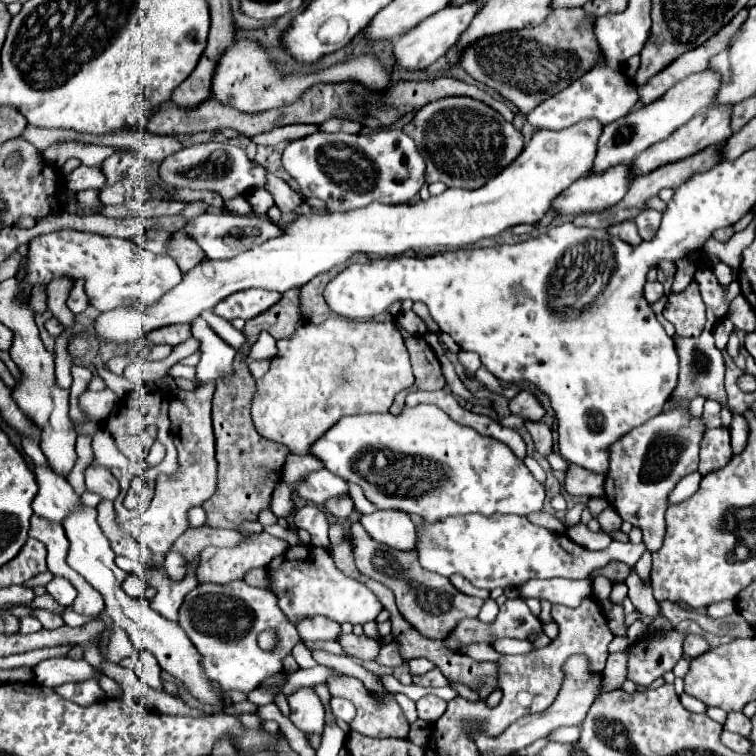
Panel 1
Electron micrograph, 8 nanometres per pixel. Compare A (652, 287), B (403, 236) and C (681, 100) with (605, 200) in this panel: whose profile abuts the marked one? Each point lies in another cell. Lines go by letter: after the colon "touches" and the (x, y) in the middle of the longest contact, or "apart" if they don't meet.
A: apart
B: touches (567, 187)
C: touches (610, 166)

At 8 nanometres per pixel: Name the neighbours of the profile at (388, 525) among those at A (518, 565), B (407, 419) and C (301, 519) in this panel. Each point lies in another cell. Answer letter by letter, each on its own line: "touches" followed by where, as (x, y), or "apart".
A: touches (415, 537)
B: touches (396, 509)
C: apart

